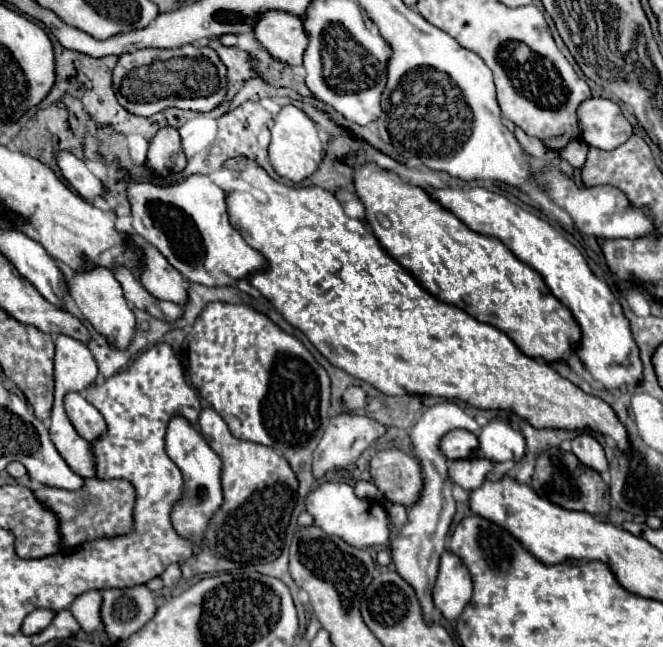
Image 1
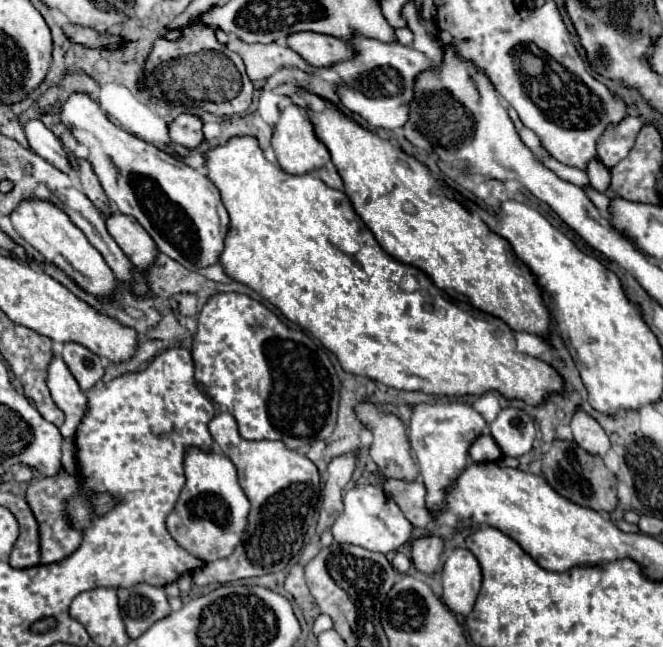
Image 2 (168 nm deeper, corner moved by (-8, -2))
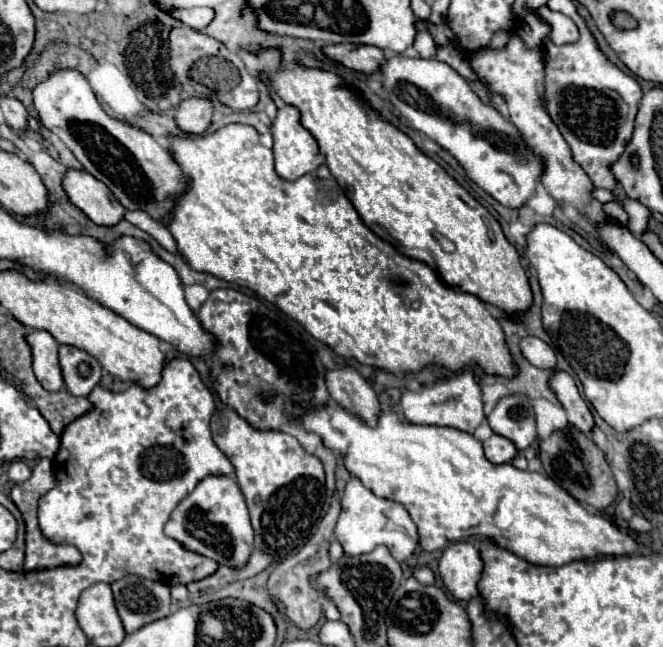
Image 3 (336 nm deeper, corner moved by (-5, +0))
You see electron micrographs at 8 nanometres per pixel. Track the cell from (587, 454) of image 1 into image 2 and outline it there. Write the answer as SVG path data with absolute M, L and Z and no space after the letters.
M581 408L575 410L573 418L571 418L571 430L573 430L573 438L575 442L589 450L591 454L599 454L605 456L609 450L609 438L605 434L605 430L597 424L597 420L593 416L589 416L587 412L583 412Z

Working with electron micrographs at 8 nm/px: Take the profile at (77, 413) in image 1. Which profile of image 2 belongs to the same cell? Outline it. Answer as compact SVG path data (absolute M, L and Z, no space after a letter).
M53 350L53 358L47 366L47 386L53 396L53 402L63 410L65 422L59 428L63 438L71 438L81 424L81 418L87 410L87 398L77 386L77 380L65 366L59 350Z

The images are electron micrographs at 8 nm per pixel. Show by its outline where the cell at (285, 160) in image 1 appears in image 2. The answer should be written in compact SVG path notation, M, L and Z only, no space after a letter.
M289 104L283 112L281 112L281 120L275 126L273 132L273 140L271 146L275 150L277 162L279 166L287 172L287 174L309 174L315 172L319 168L323 168L331 158L329 158L329 150L319 142L319 138L313 134L313 124L309 122L307 114L303 108Z

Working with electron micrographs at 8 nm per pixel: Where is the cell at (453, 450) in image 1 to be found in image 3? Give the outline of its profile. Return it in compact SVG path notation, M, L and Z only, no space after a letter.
M492 434L488 440L482 442L484 446L484 454L490 462L494 464L504 464L504 462L510 462L518 452L514 448L514 444L510 440L506 440L504 436L500 434Z

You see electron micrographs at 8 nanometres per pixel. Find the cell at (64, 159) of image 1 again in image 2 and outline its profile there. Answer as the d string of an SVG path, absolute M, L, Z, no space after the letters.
M27 120L27 124L23 126L23 132L27 136L29 148L35 154L39 154L41 158L45 158L47 162L51 162L53 166L57 166L59 170L63 170L67 174L73 172L61 142L49 128L45 128L45 124L41 120Z

